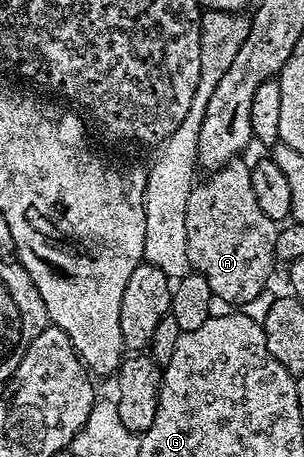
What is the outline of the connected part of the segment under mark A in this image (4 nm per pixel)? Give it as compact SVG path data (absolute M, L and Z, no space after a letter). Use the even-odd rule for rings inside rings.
M236 159L210 174L208 181L201 180L194 186L185 212L185 232L188 240L188 263L194 272L201 274L209 283L211 295L221 296L232 307L244 307L268 288L271 268L277 265L275 248L280 226L265 211L261 211L253 191L251 165Z

